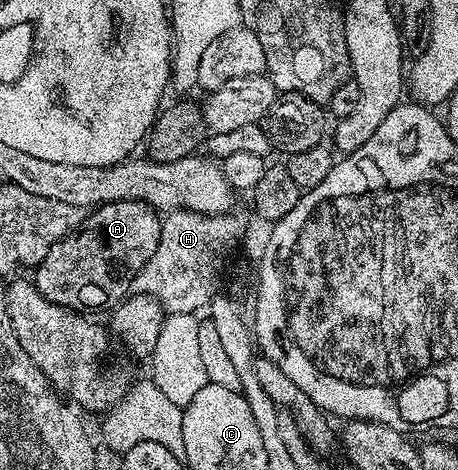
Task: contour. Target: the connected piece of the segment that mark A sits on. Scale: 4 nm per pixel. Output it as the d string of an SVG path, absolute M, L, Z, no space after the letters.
M144 199L139 201L115 201L103 203L90 210L81 220L81 224L71 233L67 233L51 249L47 249L47 257L38 263L31 281L47 297L47 301L57 303L60 307L85 309L81 307L112 308L130 294L137 272L151 261L151 253L155 253L155 245L159 245L162 216L150 207Z

